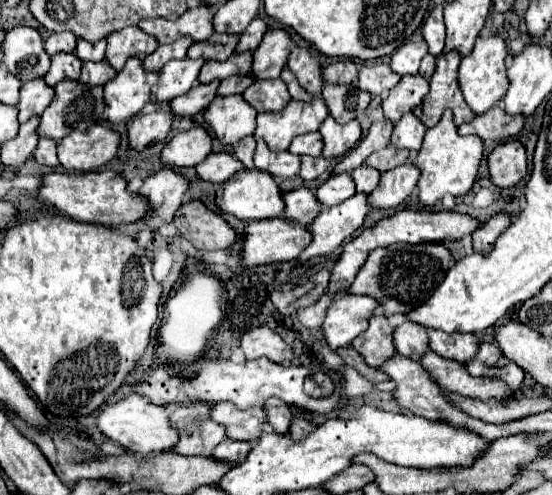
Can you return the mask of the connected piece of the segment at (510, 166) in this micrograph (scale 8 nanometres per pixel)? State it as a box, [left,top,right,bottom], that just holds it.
[488,139,526,187]

